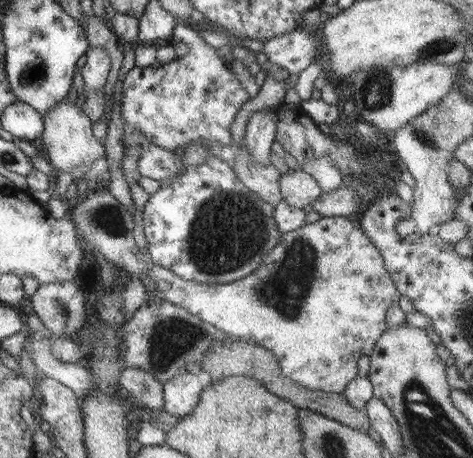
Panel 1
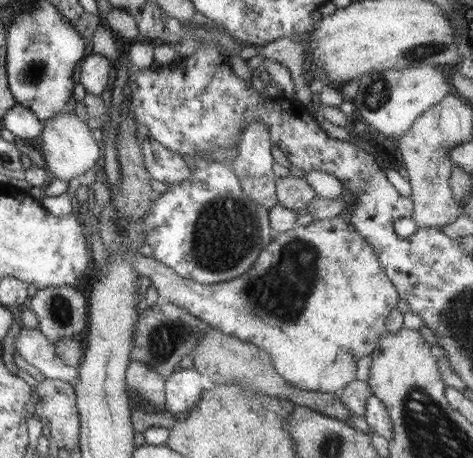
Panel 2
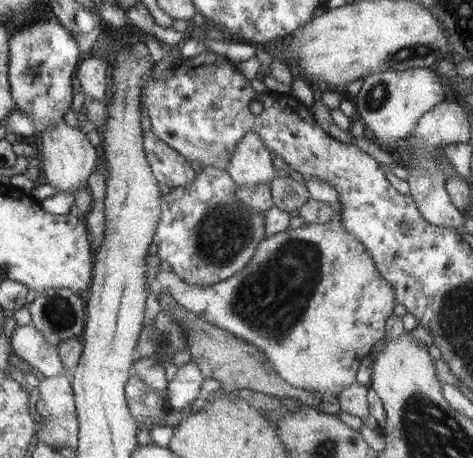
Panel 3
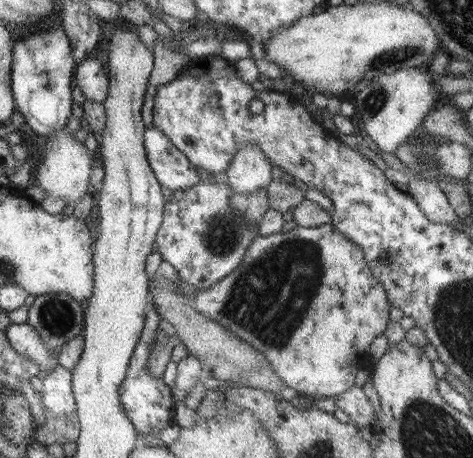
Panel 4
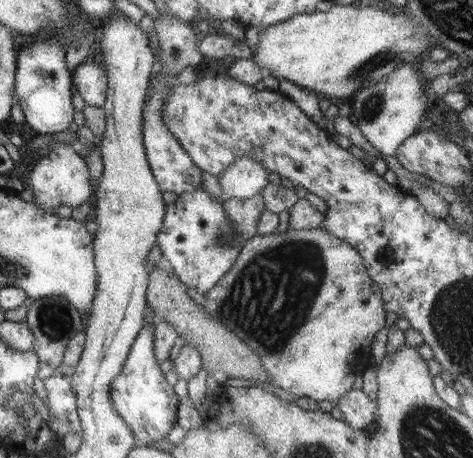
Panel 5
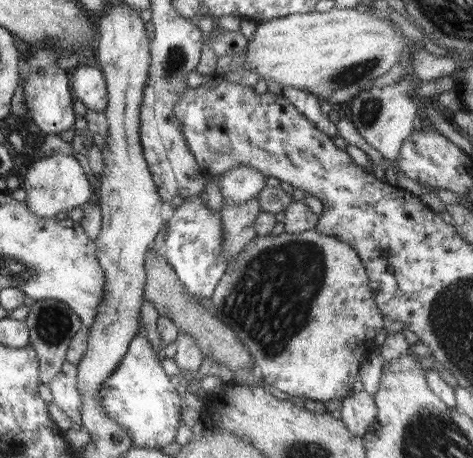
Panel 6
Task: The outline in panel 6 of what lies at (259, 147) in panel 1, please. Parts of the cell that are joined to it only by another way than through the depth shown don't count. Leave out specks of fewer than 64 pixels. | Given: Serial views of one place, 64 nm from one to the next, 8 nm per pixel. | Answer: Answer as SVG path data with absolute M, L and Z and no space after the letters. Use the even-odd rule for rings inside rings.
M240 165L220 175L219 188L223 204L242 204L257 198L267 185L261 172L246 165Z

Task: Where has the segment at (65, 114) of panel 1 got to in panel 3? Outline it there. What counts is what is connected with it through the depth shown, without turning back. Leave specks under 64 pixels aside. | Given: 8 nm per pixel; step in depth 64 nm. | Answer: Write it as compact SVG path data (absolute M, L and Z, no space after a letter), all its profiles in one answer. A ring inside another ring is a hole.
M65 120L62 123L58 123L56 127L40 132L40 146L43 150L40 152L40 162L42 162L41 167L41 183L50 184L54 186L58 193L71 192L71 194L78 193L84 187L88 187L88 177L90 174L94 173L94 166L98 162L98 150L94 148L88 139L88 135L82 133L82 124L75 129L73 127L67 126Z

